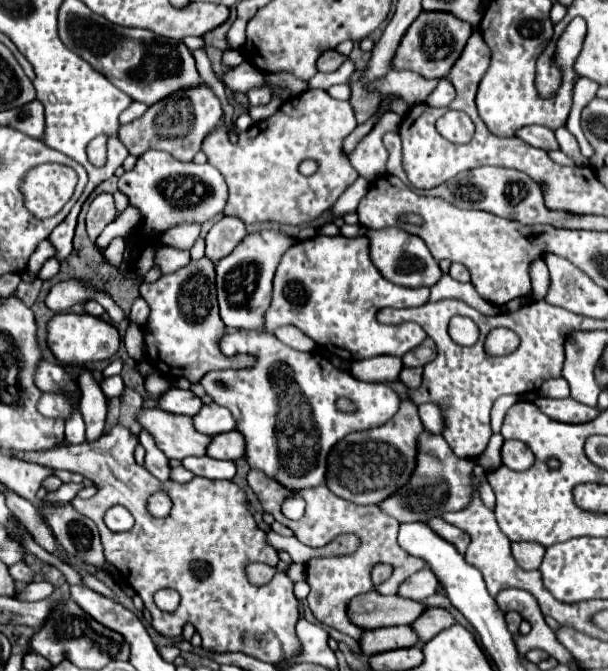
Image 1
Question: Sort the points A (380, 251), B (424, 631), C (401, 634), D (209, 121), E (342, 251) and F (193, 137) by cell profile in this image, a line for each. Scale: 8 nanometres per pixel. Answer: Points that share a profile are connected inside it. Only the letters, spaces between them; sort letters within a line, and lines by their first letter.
A
B
C
D F
E

